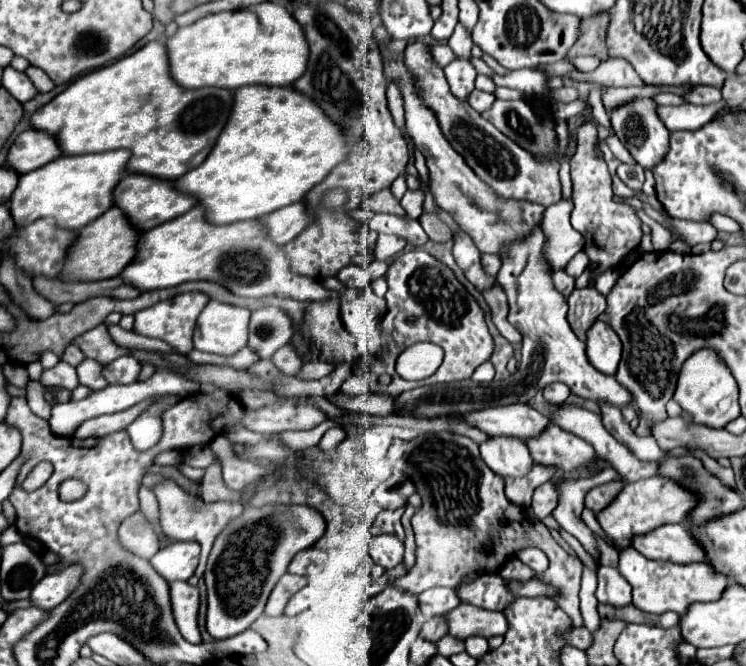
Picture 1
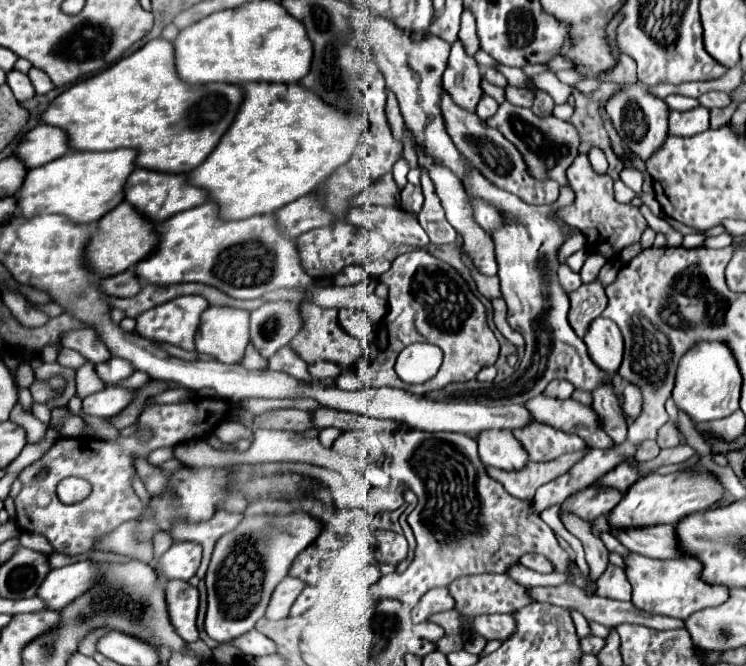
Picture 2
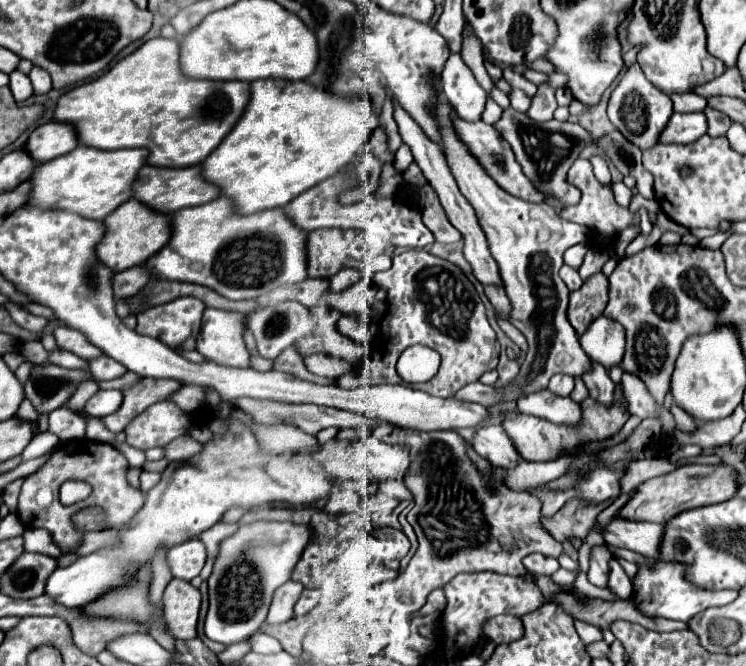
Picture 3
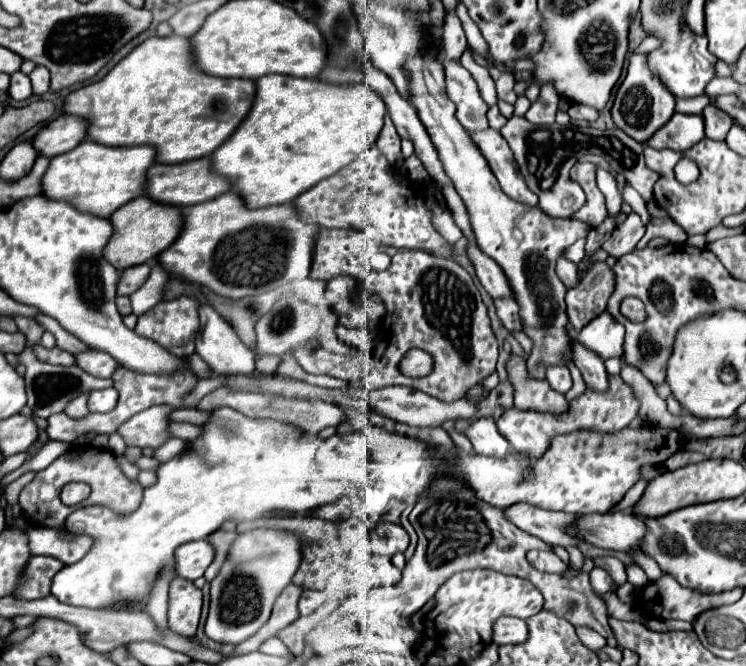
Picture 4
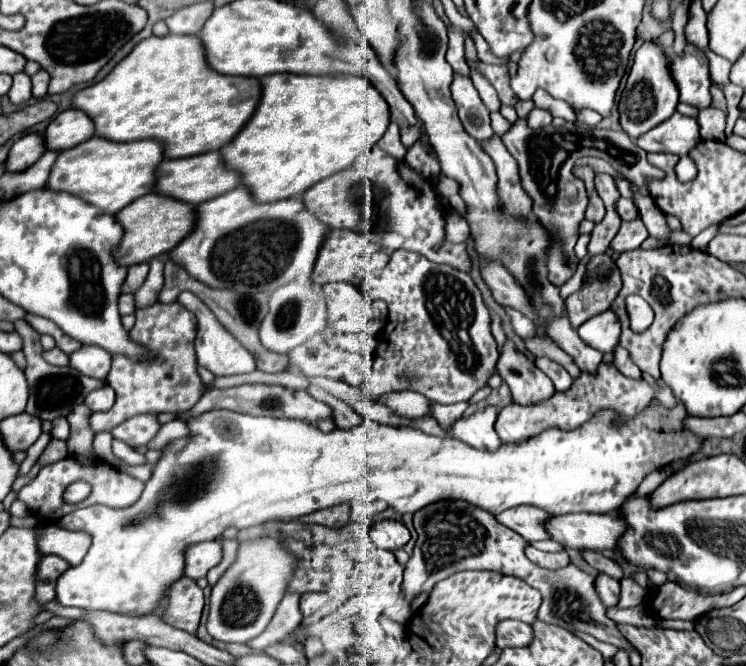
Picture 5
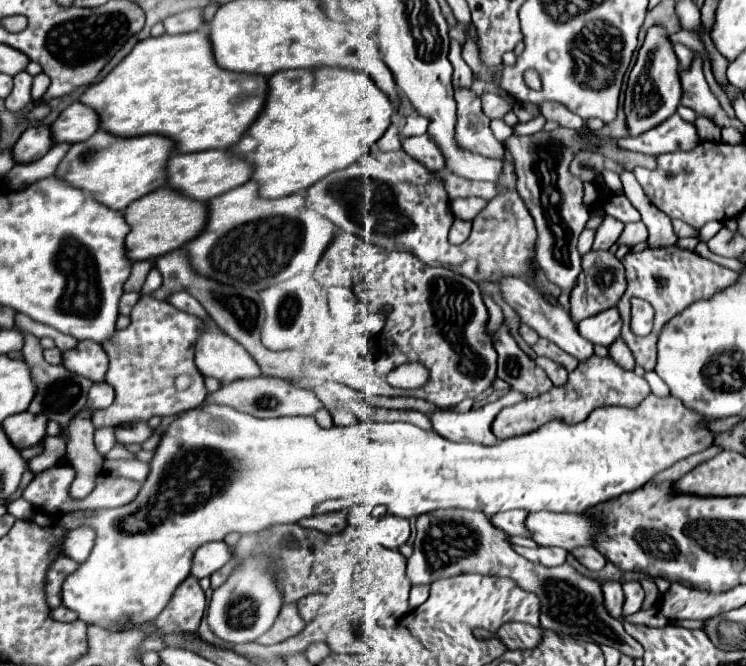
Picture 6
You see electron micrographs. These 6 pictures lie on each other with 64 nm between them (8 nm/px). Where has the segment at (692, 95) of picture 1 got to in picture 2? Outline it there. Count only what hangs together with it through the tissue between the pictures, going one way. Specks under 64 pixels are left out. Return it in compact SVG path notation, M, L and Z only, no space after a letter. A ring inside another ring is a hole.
M712 90L712 92L702 94L702 96L698 98L698 102L700 102L702 106L706 106L706 108L724 108L724 106L730 104L730 98L728 98L726 92L716 92L716 90Z

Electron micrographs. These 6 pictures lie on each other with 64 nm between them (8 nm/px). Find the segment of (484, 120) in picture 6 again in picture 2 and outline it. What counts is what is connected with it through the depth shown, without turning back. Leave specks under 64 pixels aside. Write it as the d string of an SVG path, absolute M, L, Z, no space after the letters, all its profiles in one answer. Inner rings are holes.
M456 40L452 44L448 68L442 76L444 88L448 90L448 94L452 96L452 100L456 104L474 112L478 98L482 94L480 80L482 80L482 74L480 74L476 60L464 50L464 44L460 40Z

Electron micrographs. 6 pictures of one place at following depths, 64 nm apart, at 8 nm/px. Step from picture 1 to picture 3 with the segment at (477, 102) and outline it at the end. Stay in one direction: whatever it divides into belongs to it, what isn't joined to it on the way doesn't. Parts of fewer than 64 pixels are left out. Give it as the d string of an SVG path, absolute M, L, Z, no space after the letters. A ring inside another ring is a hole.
M488 98L488 100L486 100L486 108L484 108L484 112L482 112L482 120L484 120L486 124L494 124L494 122L500 118L500 114L502 114L502 108L500 108L492 98Z

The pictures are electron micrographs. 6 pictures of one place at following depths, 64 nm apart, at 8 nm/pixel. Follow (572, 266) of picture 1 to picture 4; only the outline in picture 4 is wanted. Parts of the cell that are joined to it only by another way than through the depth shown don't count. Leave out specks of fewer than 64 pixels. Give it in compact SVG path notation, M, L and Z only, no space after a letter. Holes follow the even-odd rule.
M578 240L578 242L575 242L566 250L565 257L571 262L574 262L574 264L580 264L580 262L582 262L582 258L586 256L584 244L586 244L586 240Z

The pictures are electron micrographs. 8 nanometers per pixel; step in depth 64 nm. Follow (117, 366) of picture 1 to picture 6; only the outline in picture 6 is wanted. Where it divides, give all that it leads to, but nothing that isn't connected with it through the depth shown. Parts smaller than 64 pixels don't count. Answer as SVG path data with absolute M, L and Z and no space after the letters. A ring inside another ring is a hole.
M78 342L76 348L64 352L64 366L84 378L102 382L108 370L108 354L96 342Z

